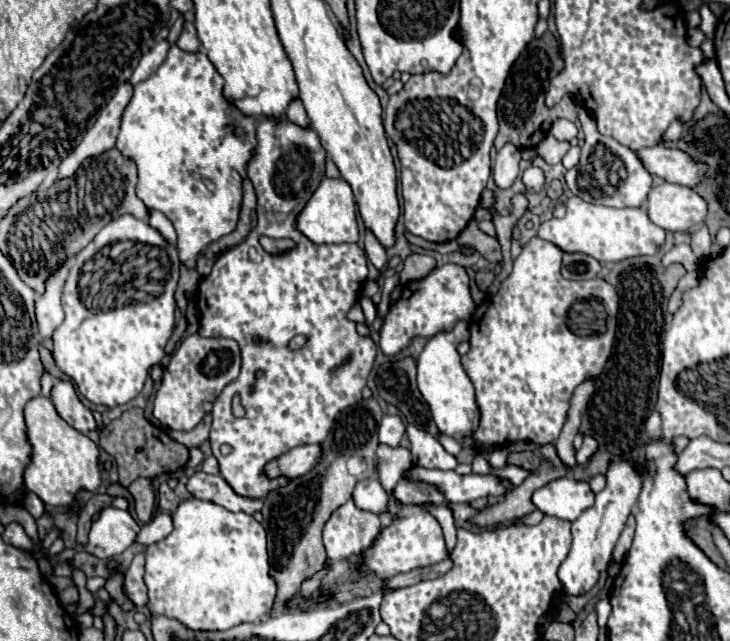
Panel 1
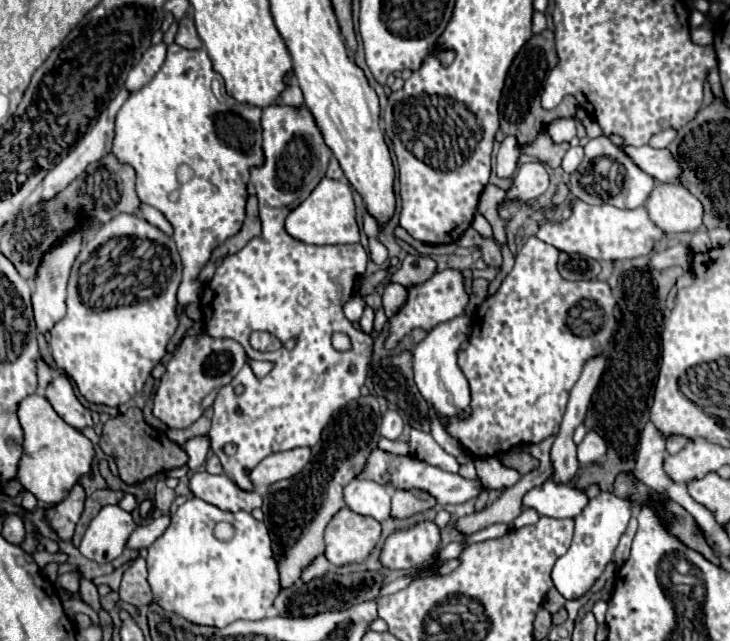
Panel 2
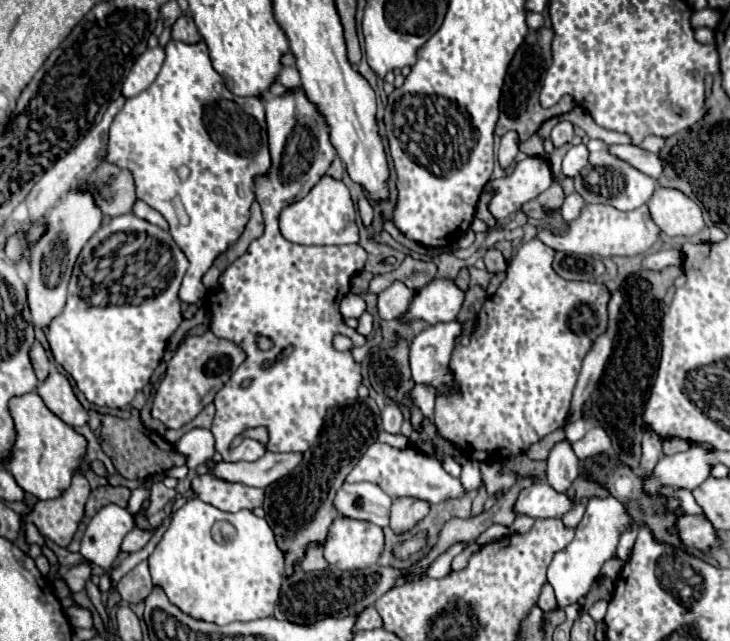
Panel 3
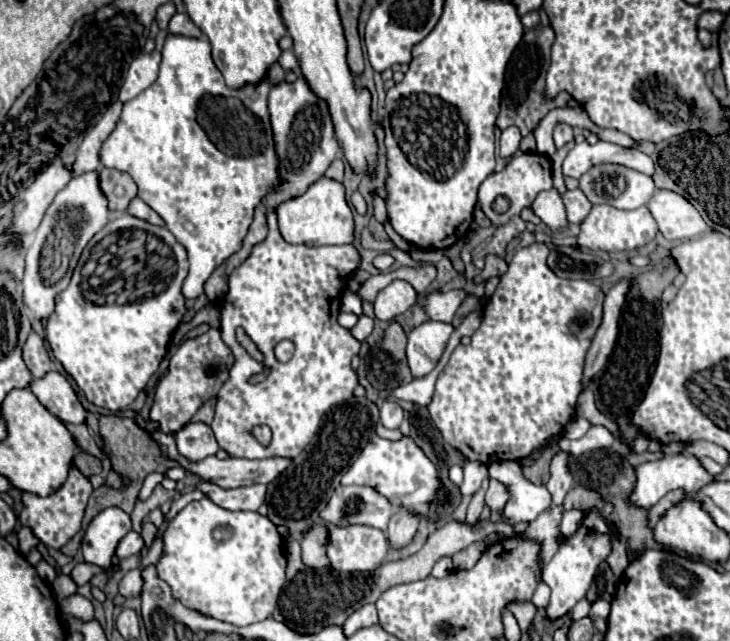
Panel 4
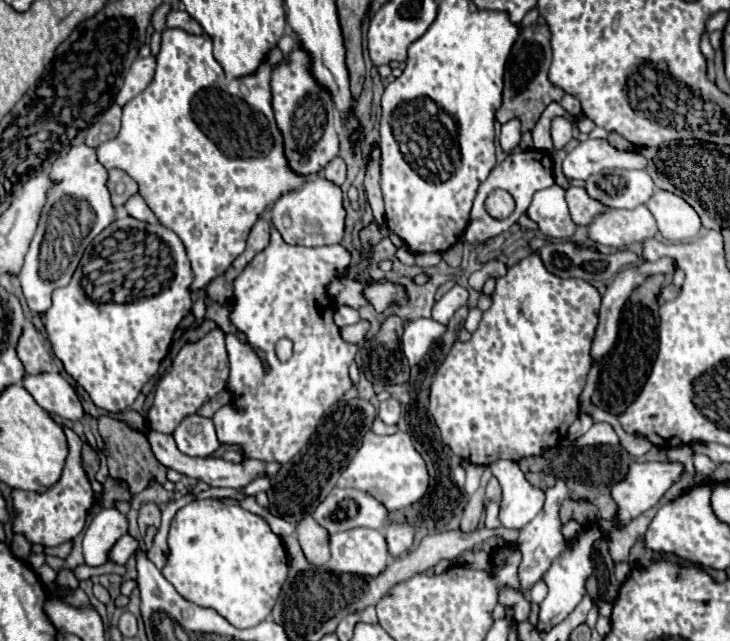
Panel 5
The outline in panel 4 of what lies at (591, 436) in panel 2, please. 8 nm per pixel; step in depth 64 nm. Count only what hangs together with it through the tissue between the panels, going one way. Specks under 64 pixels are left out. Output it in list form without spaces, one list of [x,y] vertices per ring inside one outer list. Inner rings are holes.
[[[590,426],[590,430],[578,438],[578,440],[568,440],[568,438],[562,438],[560,442],[560,448],[570,452],[570,454],[584,454],[588,450],[596,450],[596,448],[608,448],[614,444],[614,436],[610,434],[608,428],[604,426]]]

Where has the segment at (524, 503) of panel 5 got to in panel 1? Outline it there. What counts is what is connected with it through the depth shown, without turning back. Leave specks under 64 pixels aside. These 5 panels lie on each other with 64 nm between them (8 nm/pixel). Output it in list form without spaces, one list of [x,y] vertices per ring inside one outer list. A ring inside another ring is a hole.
[[[564,476],[538,488],[532,496],[532,502],[542,514],[572,522],[580,516],[582,510],[594,504],[594,494],[588,482],[578,482]]]

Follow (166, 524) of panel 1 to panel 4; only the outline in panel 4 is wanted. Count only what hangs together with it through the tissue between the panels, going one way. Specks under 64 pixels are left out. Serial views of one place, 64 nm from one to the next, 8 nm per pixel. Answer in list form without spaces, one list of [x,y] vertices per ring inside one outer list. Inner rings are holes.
[[[128,532],[120,542],[118,542],[118,548],[116,548],[116,558],[118,560],[124,560],[136,552],[140,552],[144,548],[144,542],[142,542],[142,536],[136,534],[136,532]]]

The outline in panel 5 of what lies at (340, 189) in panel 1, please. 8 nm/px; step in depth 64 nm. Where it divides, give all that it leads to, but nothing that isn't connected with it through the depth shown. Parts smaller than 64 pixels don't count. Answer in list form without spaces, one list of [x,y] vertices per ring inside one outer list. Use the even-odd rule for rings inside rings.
[[[314,176],[302,188],[290,190],[282,194],[272,206],[272,224],[280,232],[280,236],[294,246],[326,246],[340,244],[344,234],[344,206],[342,206],[342,190],[328,182],[324,176]]]

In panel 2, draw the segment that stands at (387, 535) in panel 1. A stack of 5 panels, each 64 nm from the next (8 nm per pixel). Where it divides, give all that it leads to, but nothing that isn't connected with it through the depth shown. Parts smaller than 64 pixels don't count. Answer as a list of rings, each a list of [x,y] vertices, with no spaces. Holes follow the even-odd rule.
[[[420,522],[412,530],[394,532],[388,536],[380,560],[388,568],[410,568],[428,560],[434,554],[438,542],[438,526],[434,522]]]

